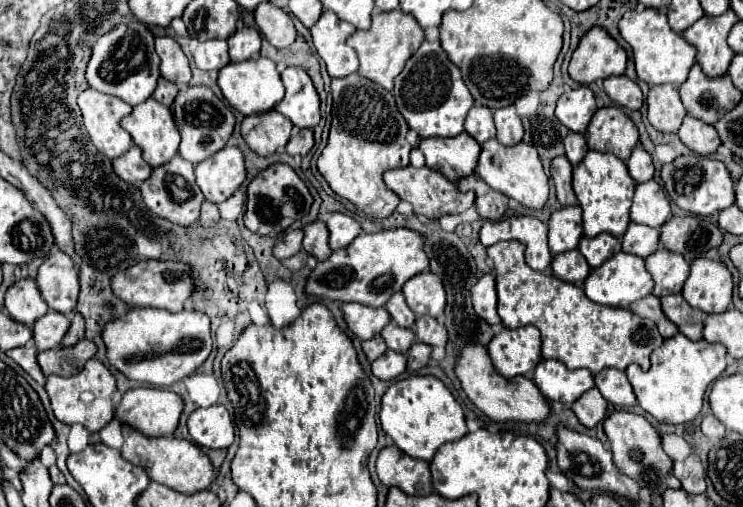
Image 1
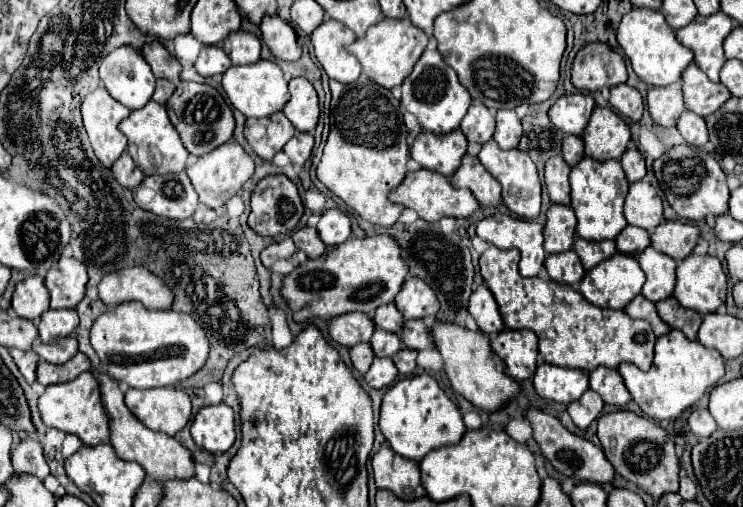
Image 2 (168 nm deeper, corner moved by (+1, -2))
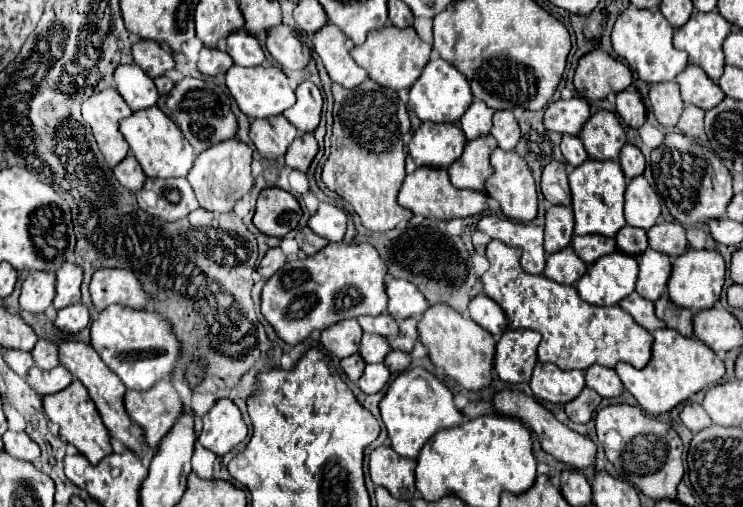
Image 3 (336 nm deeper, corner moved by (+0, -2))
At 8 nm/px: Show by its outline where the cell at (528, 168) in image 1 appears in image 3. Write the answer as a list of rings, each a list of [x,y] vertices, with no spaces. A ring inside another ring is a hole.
[[[497,148],[491,154],[491,166],[495,172],[485,186],[487,196],[499,202],[501,212],[507,218],[517,220],[517,222],[531,222],[537,216],[537,188],[535,188],[535,180],[533,180],[533,174],[531,174],[527,162],[521,160],[521,156],[517,156],[517,152],[505,152],[505,150]]]

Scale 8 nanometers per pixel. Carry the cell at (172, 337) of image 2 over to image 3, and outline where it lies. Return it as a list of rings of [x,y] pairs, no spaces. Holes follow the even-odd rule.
[[[117,304],[99,312],[99,318],[91,324],[91,346],[129,390],[149,390],[173,372],[179,356],[179,342],[159,314]]]

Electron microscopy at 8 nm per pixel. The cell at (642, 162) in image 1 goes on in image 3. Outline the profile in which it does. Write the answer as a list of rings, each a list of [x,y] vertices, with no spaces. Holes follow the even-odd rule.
[[[625,144],[625,146],[621,148],[619,164],[621,164],[623,174],[625,174],[627,180],[643,174],[643,170],[645,170],[645,158],[643,158],[641,150],[639,150],[637,146],[633,146],[633,144]]]

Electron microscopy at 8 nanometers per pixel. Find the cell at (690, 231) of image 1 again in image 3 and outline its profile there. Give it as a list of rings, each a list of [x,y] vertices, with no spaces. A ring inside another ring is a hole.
[[[661,222],[647,230],[649,236],[649,248],[657,252],[665,252],[667,256],[675,258],[681,252],[687,250],[687,238],[685,228],[677,222]]]

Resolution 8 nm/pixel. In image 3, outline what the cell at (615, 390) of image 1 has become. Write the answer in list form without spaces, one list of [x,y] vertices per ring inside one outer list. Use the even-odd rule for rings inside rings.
[[[593,364],[589,370],[585,370],[587,388],[595,390],[603,398],[613,398],[623,392],[623,384],[613,368],[605,368],[601,364]]]

